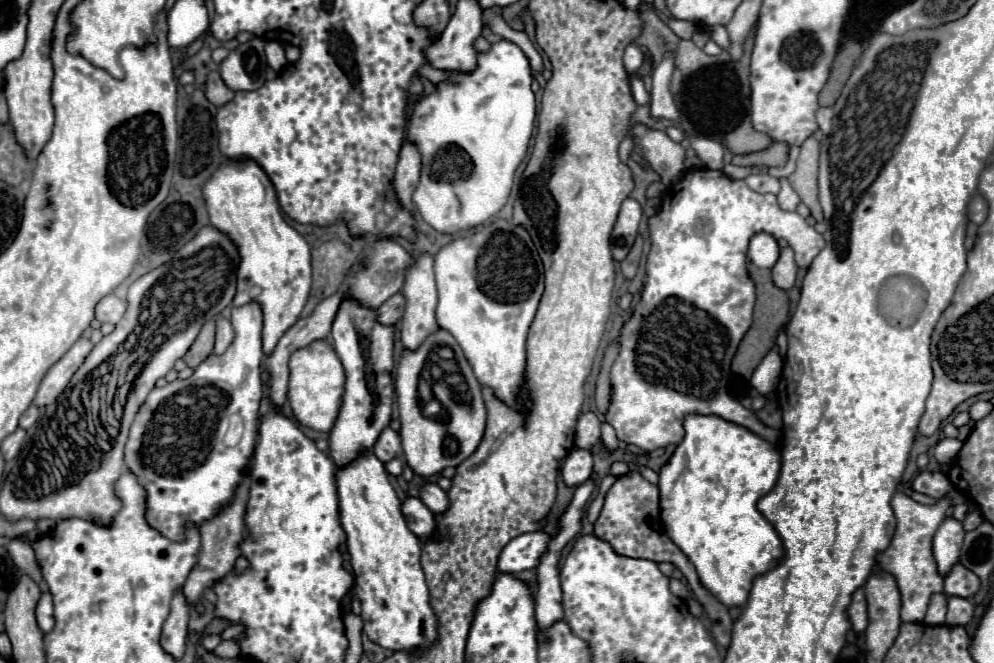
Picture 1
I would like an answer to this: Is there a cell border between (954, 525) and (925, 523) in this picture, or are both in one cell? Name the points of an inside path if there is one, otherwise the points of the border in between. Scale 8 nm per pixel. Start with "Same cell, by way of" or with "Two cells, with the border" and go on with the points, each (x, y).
Two cells, with the border (944, 577), (940, 576), (937, 571), (932, 552), (932, 540), (945, 518)

